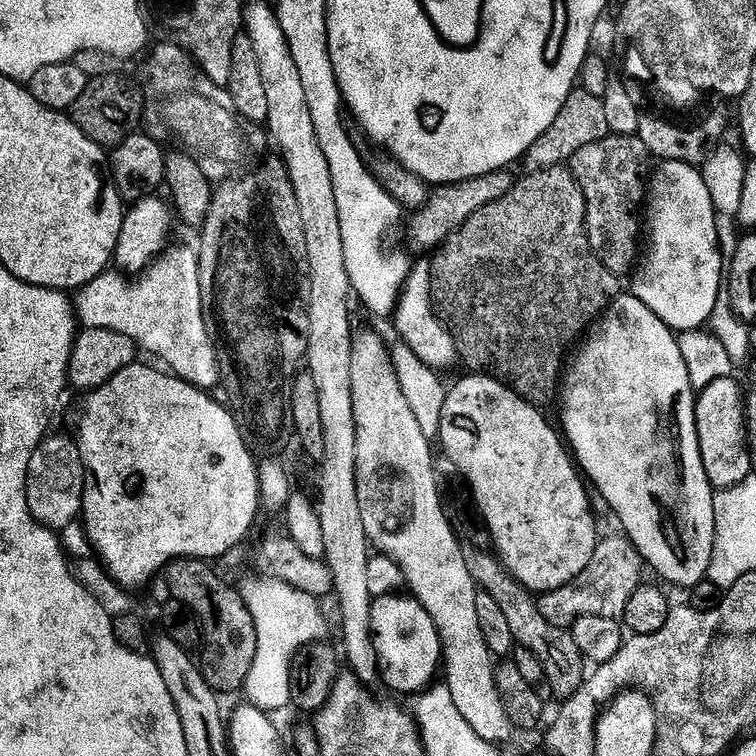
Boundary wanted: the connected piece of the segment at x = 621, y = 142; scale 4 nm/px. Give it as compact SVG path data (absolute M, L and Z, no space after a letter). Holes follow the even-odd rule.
M609 135L603 144L596 138L572 154L570 175L576 182L579 195L584 200L586 239L593 253L600 252L600 260L612 272L627 273L638 259L638 220L632 217L632 204L626 184L635 189L638 178L631 167L632 150L623 135ZM618 148L618 156L616 156ZM628 268L628 269L627 269Z

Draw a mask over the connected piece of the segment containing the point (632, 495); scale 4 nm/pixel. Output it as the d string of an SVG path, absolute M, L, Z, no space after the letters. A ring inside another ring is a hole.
M625 294L614 297L609 304L607 301L598 319L583 333L580 349L569 358L568 369L560 380L559 427L579 471L588 480L592 479L591 487L596 487L601 498L612 507L615 519L648 568L653 573L660 572L664 580L680 582L691 556L695 530L693 504L685 491L674 424L666 424L674 422L673 416L666 414L670 404L676 404L686 376L684 357L672 332L637 296ZM640 394L648 394L646 400L642 400L644 408Z

